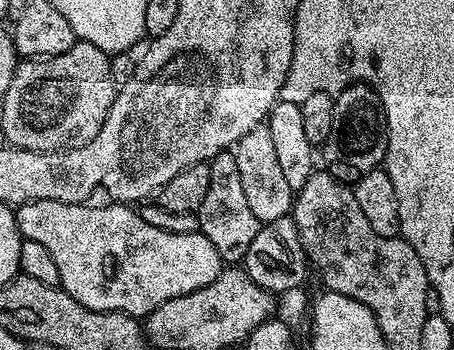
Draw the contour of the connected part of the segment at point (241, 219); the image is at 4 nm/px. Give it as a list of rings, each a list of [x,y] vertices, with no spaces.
[[[229,150],[221,152],[213,157],[209,165],[211,181],[206,197],[203,198],[203,205],[197,213],[198,229],[219,250],[222,261],[237,264],[244,259],[252,239],[261,229],[262,221],[255,218],[251,206],[247,206],[247,198],[244,197],[243,184],[233,152]]]

